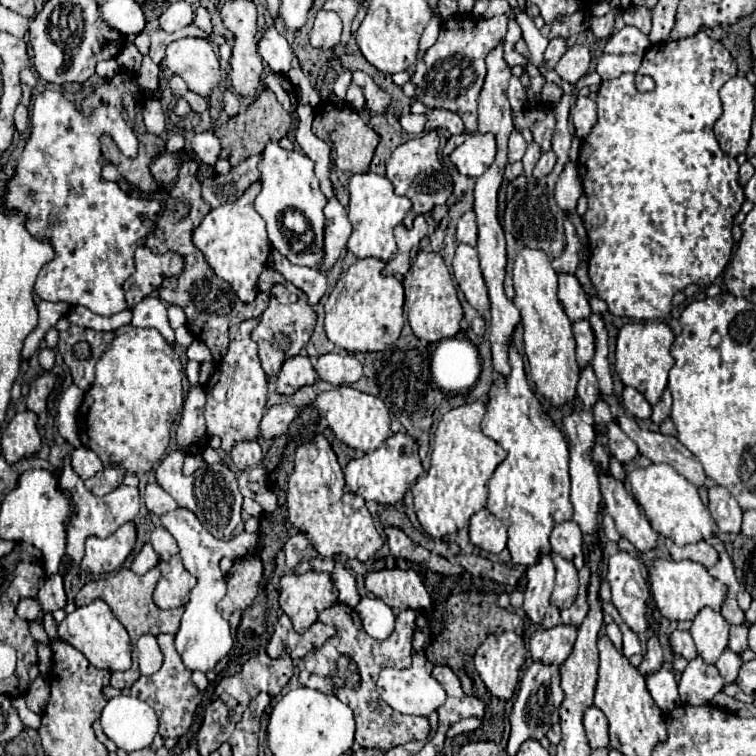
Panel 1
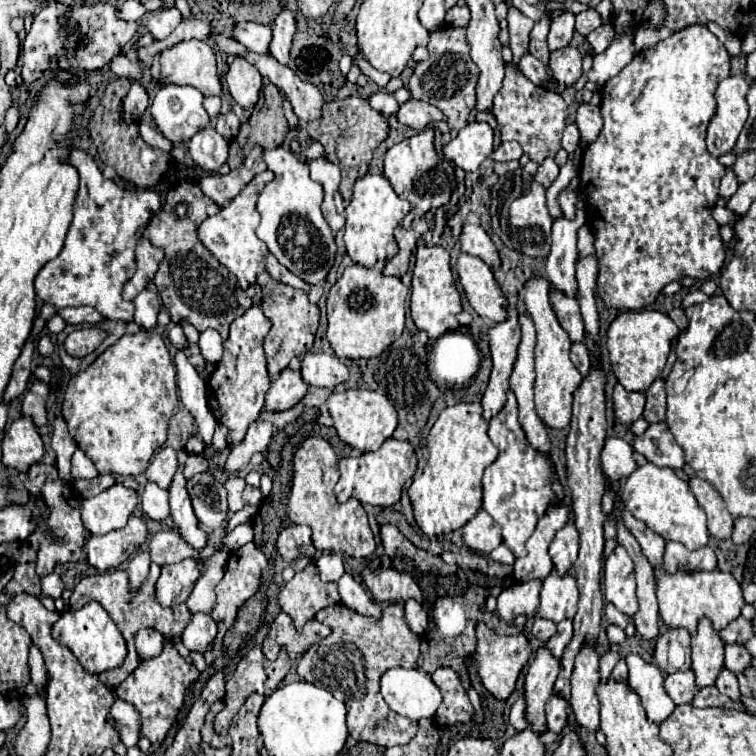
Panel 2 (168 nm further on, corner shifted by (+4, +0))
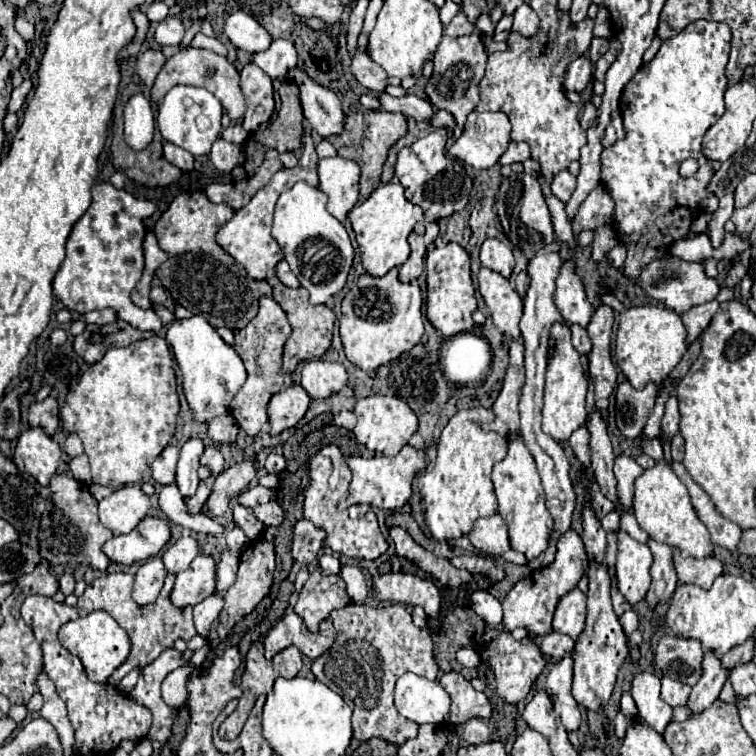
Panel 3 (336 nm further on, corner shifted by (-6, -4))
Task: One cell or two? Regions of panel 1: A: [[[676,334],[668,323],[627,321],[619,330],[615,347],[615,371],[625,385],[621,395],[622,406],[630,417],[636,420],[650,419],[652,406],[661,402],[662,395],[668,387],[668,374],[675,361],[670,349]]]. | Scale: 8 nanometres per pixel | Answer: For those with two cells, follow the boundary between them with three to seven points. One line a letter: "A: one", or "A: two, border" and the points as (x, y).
A: two, border (625, 386), (632, 386), (652, 405)

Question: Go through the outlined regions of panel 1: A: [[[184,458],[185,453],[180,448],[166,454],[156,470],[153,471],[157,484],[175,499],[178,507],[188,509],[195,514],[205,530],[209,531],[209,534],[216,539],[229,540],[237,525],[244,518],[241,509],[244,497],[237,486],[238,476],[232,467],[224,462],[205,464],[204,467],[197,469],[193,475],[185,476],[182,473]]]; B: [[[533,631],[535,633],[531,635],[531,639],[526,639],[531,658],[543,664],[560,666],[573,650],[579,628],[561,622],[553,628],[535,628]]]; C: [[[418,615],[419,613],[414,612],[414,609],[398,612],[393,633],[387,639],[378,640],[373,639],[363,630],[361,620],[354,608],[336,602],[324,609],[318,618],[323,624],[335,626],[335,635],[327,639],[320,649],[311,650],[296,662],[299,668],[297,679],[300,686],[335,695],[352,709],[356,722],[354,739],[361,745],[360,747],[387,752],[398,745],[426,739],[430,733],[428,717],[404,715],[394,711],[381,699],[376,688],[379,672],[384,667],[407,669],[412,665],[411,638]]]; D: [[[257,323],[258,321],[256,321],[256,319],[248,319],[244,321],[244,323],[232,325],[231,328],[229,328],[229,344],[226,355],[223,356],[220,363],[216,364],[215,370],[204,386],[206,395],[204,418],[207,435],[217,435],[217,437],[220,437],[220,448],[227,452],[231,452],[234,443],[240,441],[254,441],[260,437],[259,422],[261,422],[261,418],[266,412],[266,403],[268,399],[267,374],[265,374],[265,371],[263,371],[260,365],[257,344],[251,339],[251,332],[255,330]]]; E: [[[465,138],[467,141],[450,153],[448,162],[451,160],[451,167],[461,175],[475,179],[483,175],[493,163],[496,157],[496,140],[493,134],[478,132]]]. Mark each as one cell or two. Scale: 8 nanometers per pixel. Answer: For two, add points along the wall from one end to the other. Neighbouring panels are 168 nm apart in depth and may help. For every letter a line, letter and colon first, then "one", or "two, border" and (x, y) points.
A: one
B: one
C: one
D: one
E: one

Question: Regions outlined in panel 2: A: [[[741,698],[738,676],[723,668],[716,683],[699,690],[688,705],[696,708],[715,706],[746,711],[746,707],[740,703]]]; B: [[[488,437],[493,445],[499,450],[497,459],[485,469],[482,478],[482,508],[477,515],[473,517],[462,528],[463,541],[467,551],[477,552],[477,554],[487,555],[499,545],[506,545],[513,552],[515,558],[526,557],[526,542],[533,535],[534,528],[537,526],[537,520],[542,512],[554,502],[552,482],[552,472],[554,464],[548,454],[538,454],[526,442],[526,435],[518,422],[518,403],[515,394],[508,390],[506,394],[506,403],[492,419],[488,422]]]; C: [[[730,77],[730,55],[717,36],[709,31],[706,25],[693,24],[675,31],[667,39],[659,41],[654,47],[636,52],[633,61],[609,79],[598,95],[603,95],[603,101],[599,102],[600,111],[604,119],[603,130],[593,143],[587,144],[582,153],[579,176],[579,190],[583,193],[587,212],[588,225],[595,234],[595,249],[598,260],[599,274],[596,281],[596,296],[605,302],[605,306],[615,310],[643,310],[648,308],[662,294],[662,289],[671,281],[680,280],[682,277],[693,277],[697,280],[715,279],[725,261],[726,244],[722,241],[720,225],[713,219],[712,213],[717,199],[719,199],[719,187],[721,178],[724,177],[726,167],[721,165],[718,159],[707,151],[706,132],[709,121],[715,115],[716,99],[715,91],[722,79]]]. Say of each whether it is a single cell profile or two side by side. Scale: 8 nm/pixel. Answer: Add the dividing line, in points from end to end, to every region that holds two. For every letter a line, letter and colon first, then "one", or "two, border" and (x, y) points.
A: two, border (714, 683), (714, 686), (720, 692), (732, 701), (739, 703)
B: two, border (482, 507), (500, 528), (502, 543)
C: one

